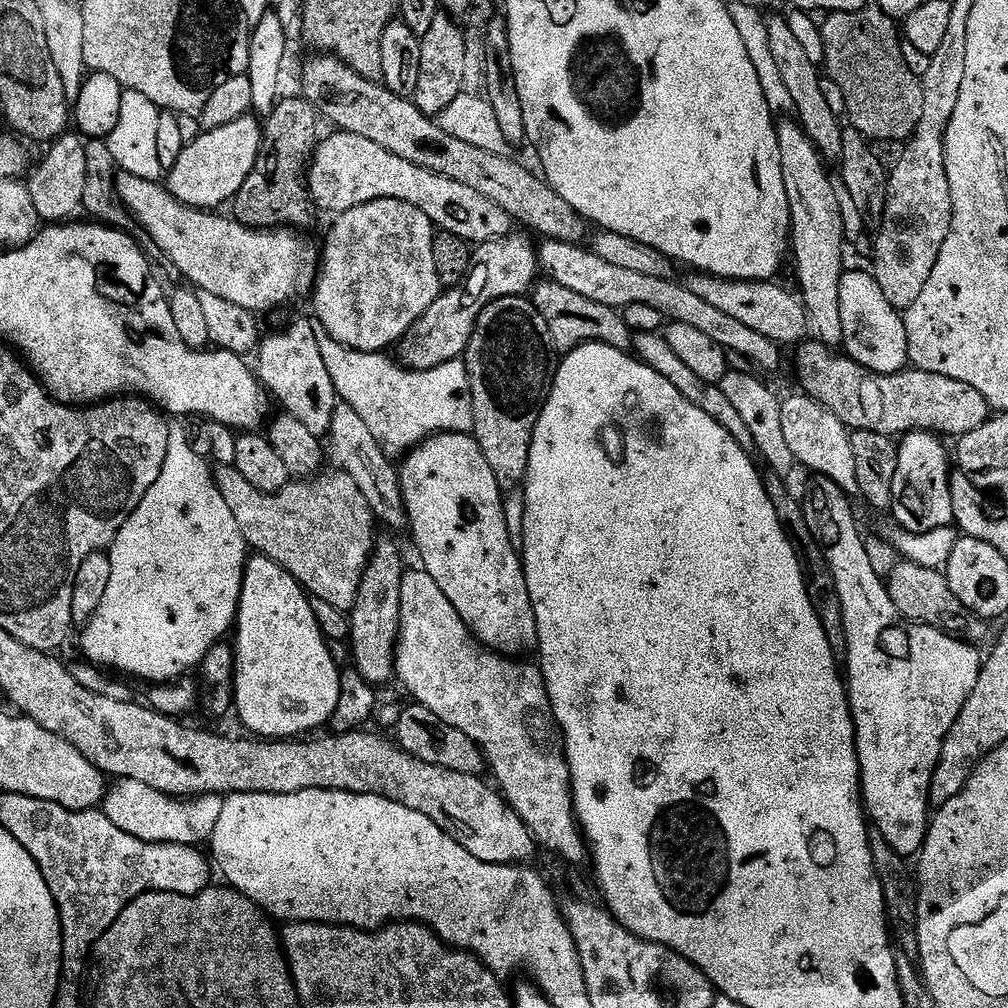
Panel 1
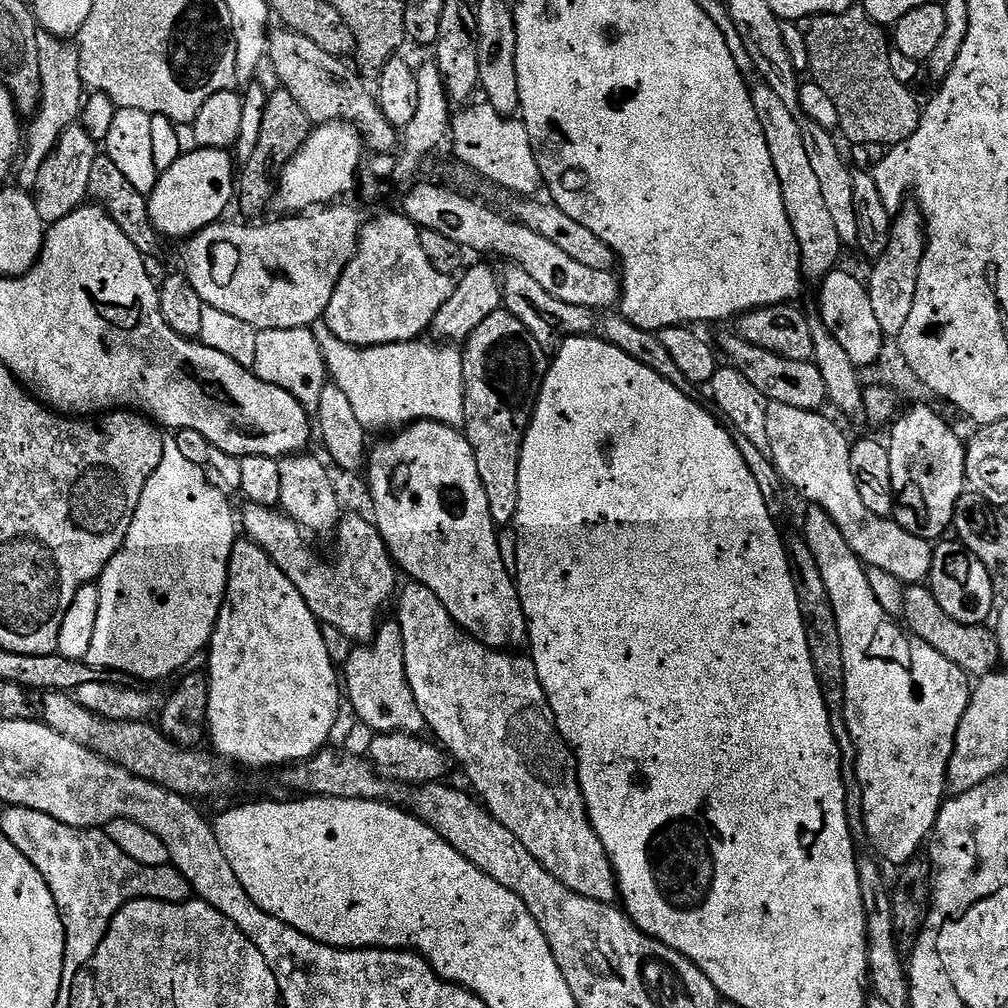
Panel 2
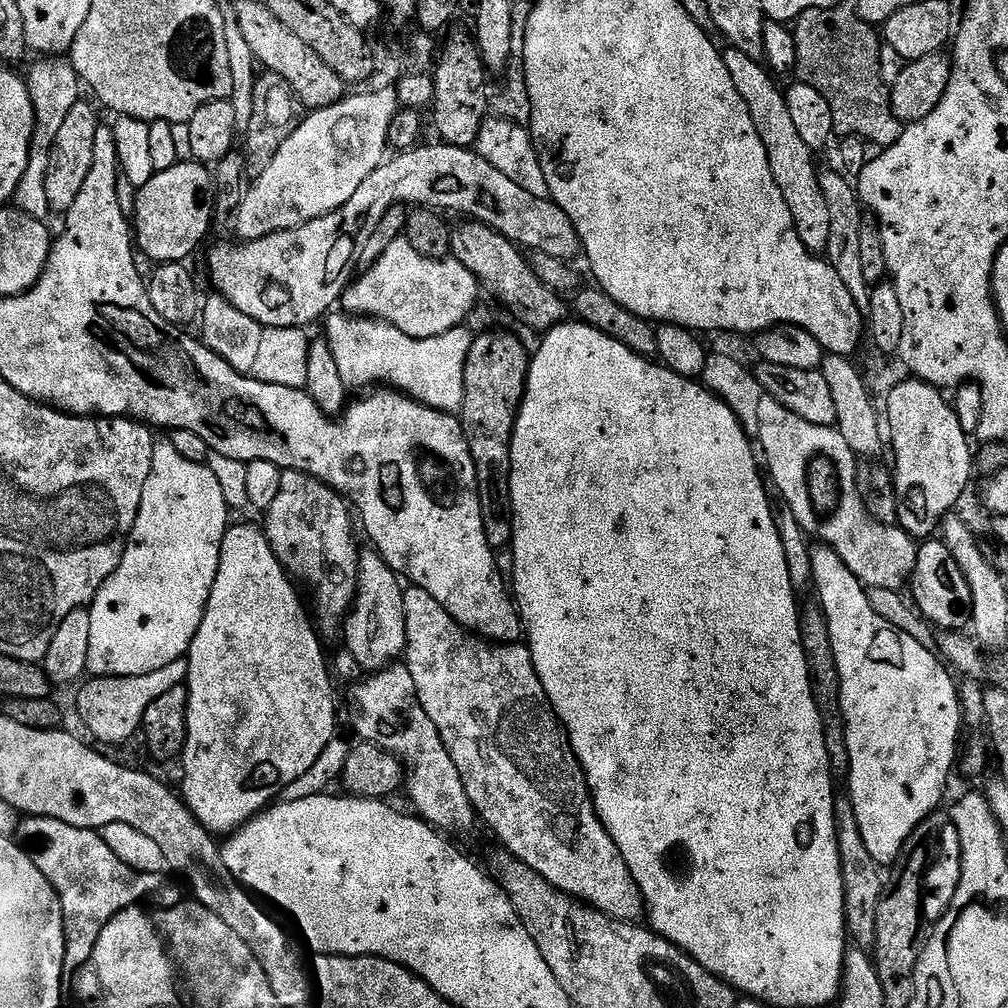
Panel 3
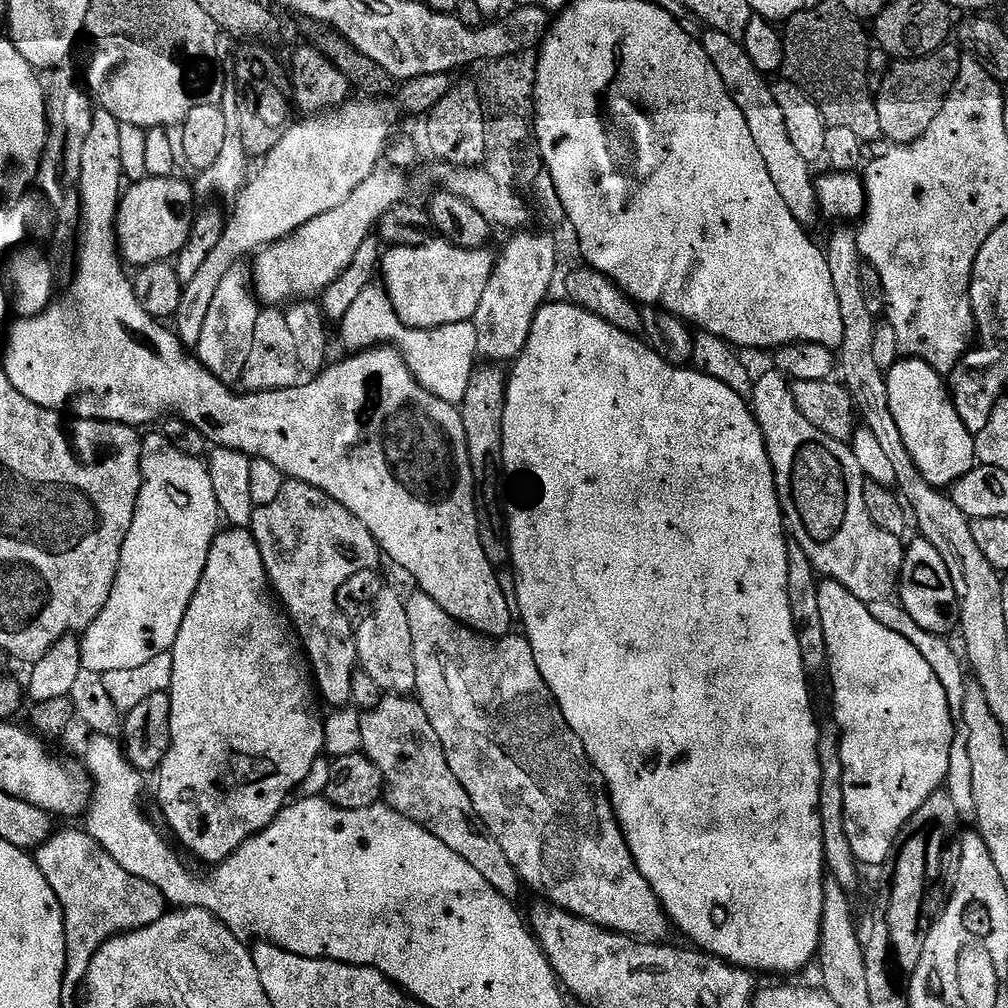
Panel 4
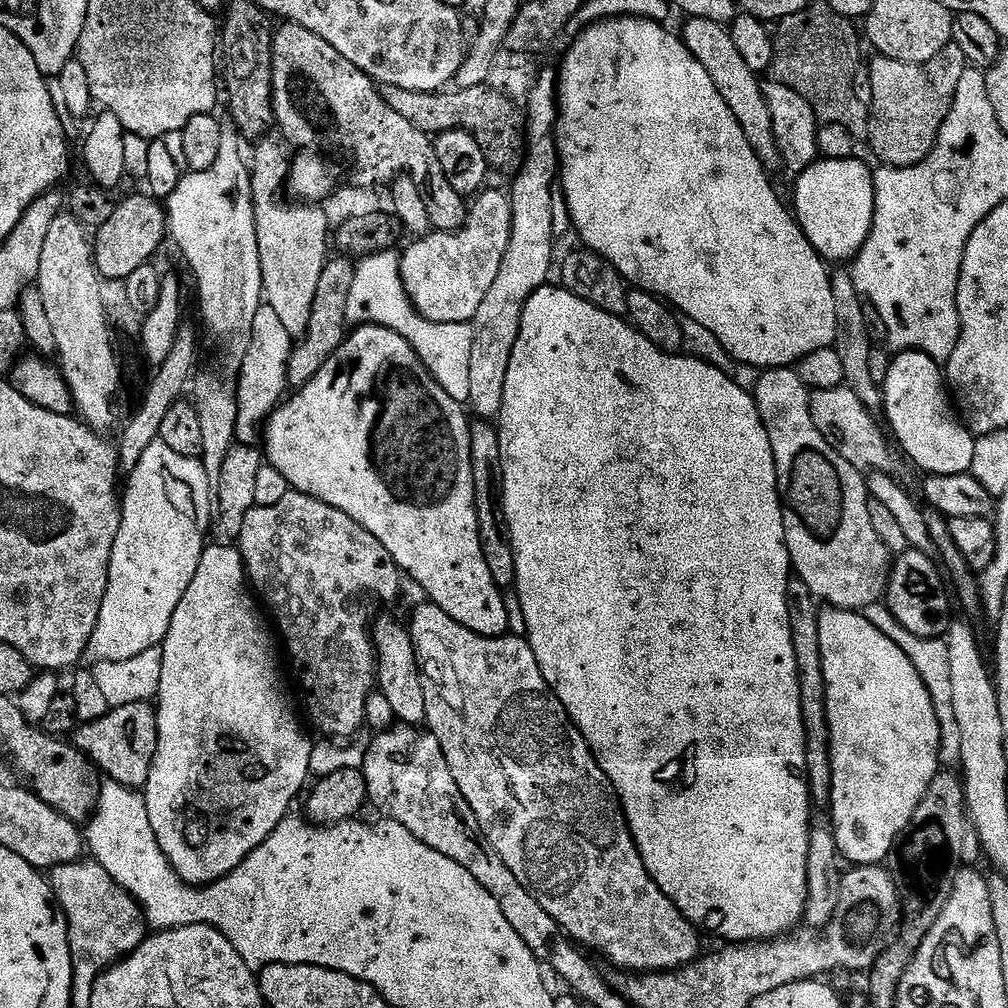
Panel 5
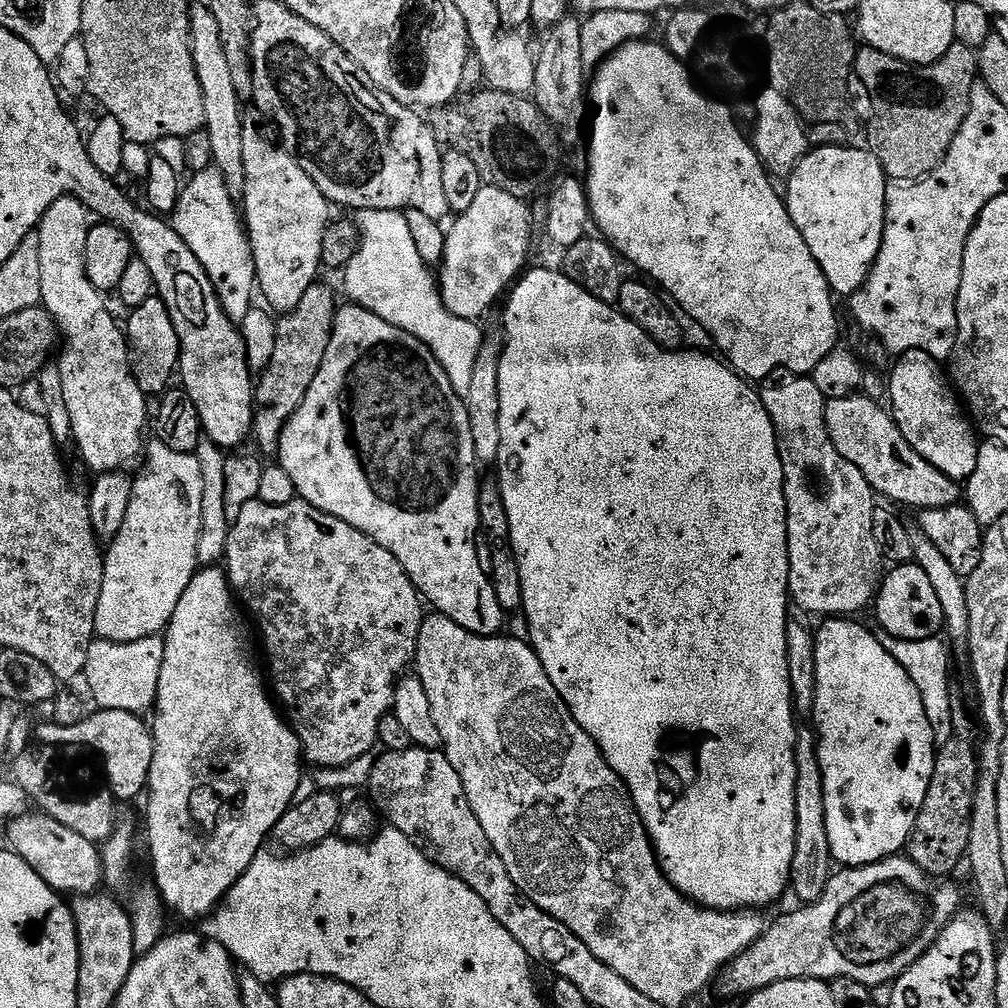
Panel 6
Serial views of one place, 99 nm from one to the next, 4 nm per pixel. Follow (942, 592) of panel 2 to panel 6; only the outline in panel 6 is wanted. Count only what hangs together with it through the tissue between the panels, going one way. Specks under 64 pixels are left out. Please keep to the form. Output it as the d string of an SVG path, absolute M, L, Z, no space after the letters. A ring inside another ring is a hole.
M914 562L898 564L891 571L883 577L874 601L876 620L884 627L883 635L899 640L931 640L939 637L946 624L942 602L938 602L938 593L934 591L934 585L922 566Z

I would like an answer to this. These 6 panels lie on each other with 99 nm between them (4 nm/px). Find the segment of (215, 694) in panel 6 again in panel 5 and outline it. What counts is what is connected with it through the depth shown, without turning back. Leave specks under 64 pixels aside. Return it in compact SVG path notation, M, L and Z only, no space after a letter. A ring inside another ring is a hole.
M228 542L215 543L209 543L205 547L202 558L198 562L198 570L194 570L194 579L190 582L190 586L186 586L186 594L182 594L182 602L178 602L178 610L174 610L170 630L162 645L164 649L162 682L160 683L160 695L154 701L158 718L158 750L154 754L150 778L142 789L146 802L146 814L150 818L150 826L154 830L154 838L162 854L168 859L174 871L179 874L181 880L193 886L213 884L226 874L230 874L255 848L262 846L262 842L266 842L268 835L293 811L292 799L300 791L301 793L305 791L310 780L310 750L313 745L313 741L308 740L307 734L300 729L300 724L296 721L295 714L292 713L292 704L288 701L287 694L284 693L284 684L280 681L280 660L276 657L278 640L269 621L267 619L264 621L260 617L261 609L245 577L244 559L240 549Z

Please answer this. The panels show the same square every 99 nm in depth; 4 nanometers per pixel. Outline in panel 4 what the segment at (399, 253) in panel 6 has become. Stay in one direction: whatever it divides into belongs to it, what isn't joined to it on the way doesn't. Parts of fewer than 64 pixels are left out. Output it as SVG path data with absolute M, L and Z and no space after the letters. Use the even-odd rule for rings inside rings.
M369 286L366 290L362 290L362 294L358 294L357 300L351 304L349 312L346 313L346 318L338 321L338 328L340 328L340 340L348 347L349 353L355 354L364 351L366 348L377 346L394 348L402 354L410 374L414 374L416 381L426 390L430 390L430 394L442 398L442 402L450 402L457 406L466 398L466 386L470 386L470 378L478 364L476 355L478 330L475 323L463 320L457 324L442 326L441 328L411 328L400 321L383 287Z

